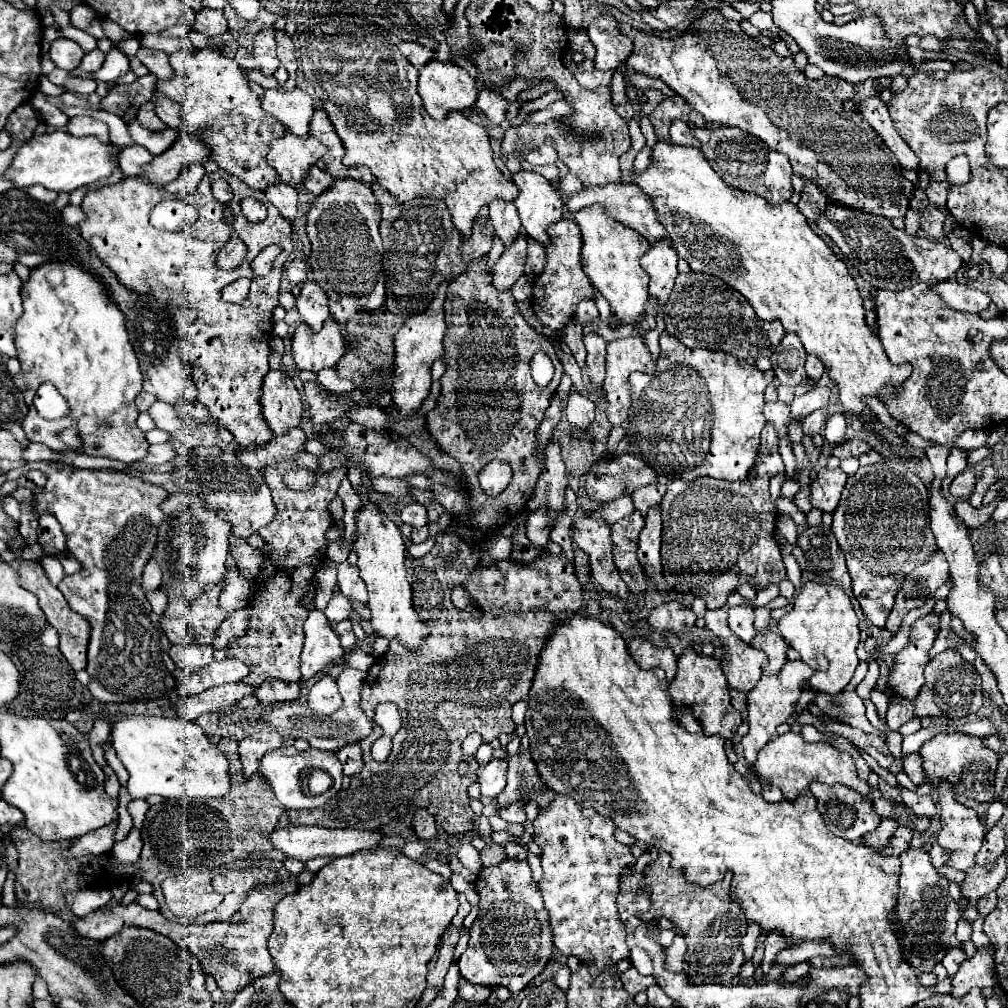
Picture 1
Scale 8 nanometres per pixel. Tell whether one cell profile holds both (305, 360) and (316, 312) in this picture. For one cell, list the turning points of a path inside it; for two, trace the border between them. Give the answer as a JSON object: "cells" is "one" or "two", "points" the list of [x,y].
{"cells":"two","points":[[301,322],[304,322],[304,324],[308,324],[308,326],[312,328],[312,332],[319,332],[322,329],[323,323],[330,316]]}

